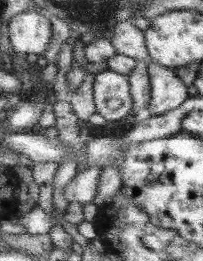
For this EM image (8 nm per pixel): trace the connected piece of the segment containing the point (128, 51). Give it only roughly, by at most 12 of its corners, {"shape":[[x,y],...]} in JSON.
{"shape":[[121,22],[111,42],[119,54],[153,63],[145,31]]}

